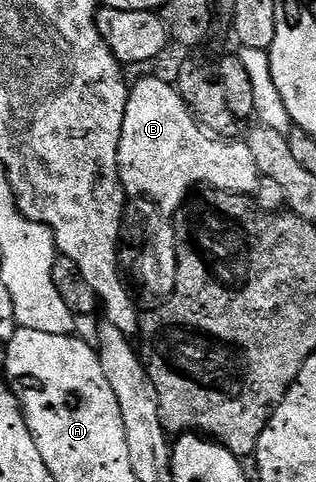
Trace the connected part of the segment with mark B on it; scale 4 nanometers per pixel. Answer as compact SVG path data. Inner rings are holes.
M141 79L129 87L119 141L119 177L126 196L142 195L166 216L173 217L198 185L252 196L262 173L255 165L255 156L251 154L248 142L210 135L190 113L189 106L172 82Z

